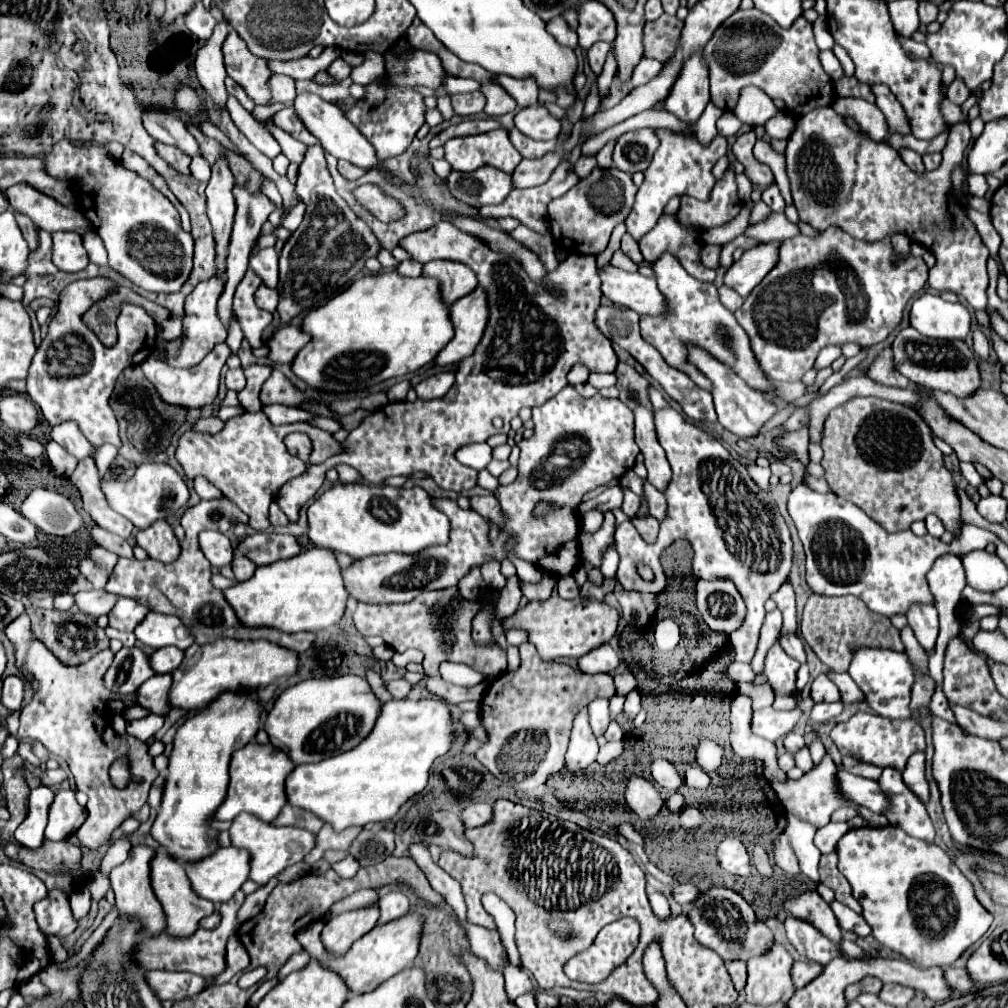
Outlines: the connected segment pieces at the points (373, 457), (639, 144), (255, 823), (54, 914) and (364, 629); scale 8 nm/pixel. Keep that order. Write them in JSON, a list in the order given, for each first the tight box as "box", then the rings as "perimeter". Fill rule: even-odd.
[{"box":[278,222,618,522],"perimeter":[[[440,222],[438,226],[410,234],[400,242],[418,262],[430,262],[448,258],[452,262],[464,262],[478,278],[478,286],[484,286],[484,292],[488,292],[488,326],[484,330],[484,336],[480,344],[476,346],[474,354],[464,358],[458,364],[456,372],[456,386],[448,390],[448,394],[440,400],[416,400],[416,402],[388,402],[380,410],[376,410],[372,416],[364,418],[362,424],[352,430],[344,442],[344,454],[334,456],[330,460],[319,465],[307,464],[306,474],[288,480],[280,492],[278,492],[278,506],[288,516],[290,522],[298,522],[300,508],[313,498],[322,486],[326,473],[330,468],[336,468],[338,464],[348,464],[356,468],[368,484],[382,484],[386,476],[412,476],[414,472],[426,472],[432,476],[432,480],[444,488],[454,492],[464,492],[476,486],[476,470],[470,470],[468,466],[462,466],[456,462],[454,452],[470,442],[486,442],[492,434],[504,432],[510,426],[510,420],[518,416],[520,408],[528,406],[542,406],[552,398],[552,394],[560,392],[568,380],[566,374],[574,364],[584,364],[590,372],[612,372],[618,358],[612,350],[612,342],[596,330],[596,306],[600,306],[600,278],[596,274],[596,256],[592,254],[570,254],[556,272],[552,272],[552,282],[564,290],[560,298],[552,298],[548,290],[540,290],[512,258],[504,258],[504,254],[496,254],[496,250],[488,250],[480,238],[472,238],[472,234],[464,234],[462,230],[456,230],[450,222]],[[494,418],[502,420],[502,426],[494,426]]]},{"box":[614,128,660,174],"perimeter":[[[640,128],[626,132],[618,138],[618,144],[614,148],[614,166],[622,172],[634,174],[644,172],[648,164],[652,162],[654,152],[658,150],[660,140],[656,138],[654,128]]]},{"box":[230,814,316,884],"perimeter":[[[238,814],[232,820],[230,826],[230,840],[232,846],[236,848],[244,848],[250,852],[250,874],[248,880],[256,882],[256,884],[266,884],[272,876],[280,874],[284,868],[300,862],[312,848],[314,848],[314,840],[316,836],[310,834],[308,830],[302,828],[276,828],[272,824],[262,822],[260,818],[252,816],[252,814]]]},{"box":[34,888,78,936],"perimeter":[[[60,888],[48,890],[48,896],[34,904],[34,912],[36,912],[36,922],[44,934],[68,936],[78,926],[70,912],[68,894],[62,892]]]},{"box":[354,588,506,704],"perimeter":[[[456,588],[448,590],[436,590],[428,594],[416,596],[408,604],[358,604],[354,612],[354,624],[362,636],[382,636],[388,646],[392,646],[396,652],[404,652],[408,648],[416,648],[424,652],[424,670],[430,674],[430,680],[426,684],[426,690],[432,696],[438,696],[442,700],[456,700],[454,704],[462,702],[462,694],[466,694],[466,688],[448,684],[440,678],[438,674],[438,664],[442,660],[452,660],[452,662],[462,662],[468,664],[470,668],[478,670],[484,676],[498,676],[506,670],[506,654],[504,650],[496,644],[490,648],[476,646],[470,638],[470,622],[480,608],[480,602],[468,602],[462,600],[456,594]],[[428,660],[436,660],[436,666],[428,666]]]}]

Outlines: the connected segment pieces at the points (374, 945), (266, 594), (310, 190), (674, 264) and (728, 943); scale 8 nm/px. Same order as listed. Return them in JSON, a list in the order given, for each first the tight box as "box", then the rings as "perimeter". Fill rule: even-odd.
[{"box":[298,912,424,994],"perimeter":[[[408,912],[406,916],[392,920],[386,926],[384,924],[376,926],[374,930],[364,934],[360,940],[356,940],[352,944],[352,948],[346,952],[346,956],[340,956],[340,958],[332,956],[330,952],[326,952],[322,948],[322,942],[320,942],[322,922],[314,922],[310,926],[306,926],[304,930],[300,930],[298,940],[302,942],[302,946],[310,954],[310,958],[316,958],[324,968],[330,968],[332,972],[336,972],[346,982],[346,986],[352,994],[364,994],[364,992],[372,992],[382,982],[386,982],[390,976],[398,974],[400,970],[412,966],[412,960],[418,954],[422,922],[424,922],[424,918],[420,918],[414,912]]]},{"box":[222,548,346,632],"perimeter":[[[310,548],[296,558],[260,566],[246,582],[222,590],[240,624],[246,628],[276,628],[280,632],[320,632],[340,622],[346,606],[346,590],[340,576],[340,566],[332,550]],[[316,594],[316,596],[312,596]],[[346,594],[346,596],[334,596]]]},{"box":[278,146,382,326],"perimeter":[[[308,146],[308,154],[300,164],[296,194],[308,206],[308,210],[298,230],[292,232],[280,252],[278,314],[282,318],[282,326],[294,316],[312,310],[342,292],[346,284],[352,282],[364,268],[364,262],[378,256],[382,250],[374,232],[336,194],[332,176],[326,168],[324,150],[320,146]]]},{"box":[640,254,786,408],"perimeter":[[[664,254],[660,260],[656,260],[654,272],[656,272],[658,288],[662,290],[664,298],[668,298],[668,306],[672,306],[672,314],[668,314],[668,318],[640,316],[642,338],[648,344],[652,344],[672,368],[682,370],[700,388],[708,392],[712,390],[712,382],[708,382],[708,378],[704,378],[704,374],[700,374],[700,370],[696,370],[696,366],[688,362],[688,352],[684,350],[684,342],[696,342],[696,346],[704,346],[708,354],[712,354],[716,360],[724,362],[726,366],[732,366],[736,374],[748,380],[748,386],[752,386],[754,390],[764,390],[764,394],[768,394],[780,408],[786,406],[784,402],[778,402],[772,390],[768,390],[768,382],[764,382],[764,370],[760,370],[760,364],[752,354],[748,334],[744,334],[744,328],[736,322],[736,316],[720,302],[716,286],[708,282],[698,282],[696,278],[688,276],[688,272],[680,266],[680,262],[672,254]]]},{"box":[688,888,772,960],"perimeter":[[[710,888],[706,894],[700,894],[688,916],[696,928],[696,940],[702,946],[712,948],[722,960],[748,960],[766,954],[768,948],[772,948],[772,930],[756,918],[750,904],[734,890]]]}]

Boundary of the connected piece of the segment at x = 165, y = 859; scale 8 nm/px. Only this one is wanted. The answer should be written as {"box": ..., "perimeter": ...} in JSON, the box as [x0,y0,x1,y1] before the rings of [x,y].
{"box":[150,850,216,936],"perimeter":[[[156,850],[154,858],[150,862],[150,880],[152,880],[154,894],[156,894],[156,898],[160,900],[162,908],[166,912],[166,922],[168,922],[166,932],[170,932],[174,936],[190,936],[198,928],[198,920],[200,918],[216,912],[216,904],[214,902],[198,898],[192,892],[190,882],[188,882],[186,872],[184,872],[184,866],[176,858],[172,858],[166,850]]]}

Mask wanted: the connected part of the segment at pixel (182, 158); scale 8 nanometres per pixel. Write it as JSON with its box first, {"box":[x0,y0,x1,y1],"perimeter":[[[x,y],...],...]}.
{"box":[156,144,192,174],"perimeter":[[[156,144],[156,150],[158,150],[158,154],[172,166],[172,168],[176,168],[178,172],[184,172],[184,174],[192,174],[190,172],[190,156],[188,154],[184,154],[184,152],[180,152],[178,148],[174,148],[174,146],[164,146],[164,144]]]}

